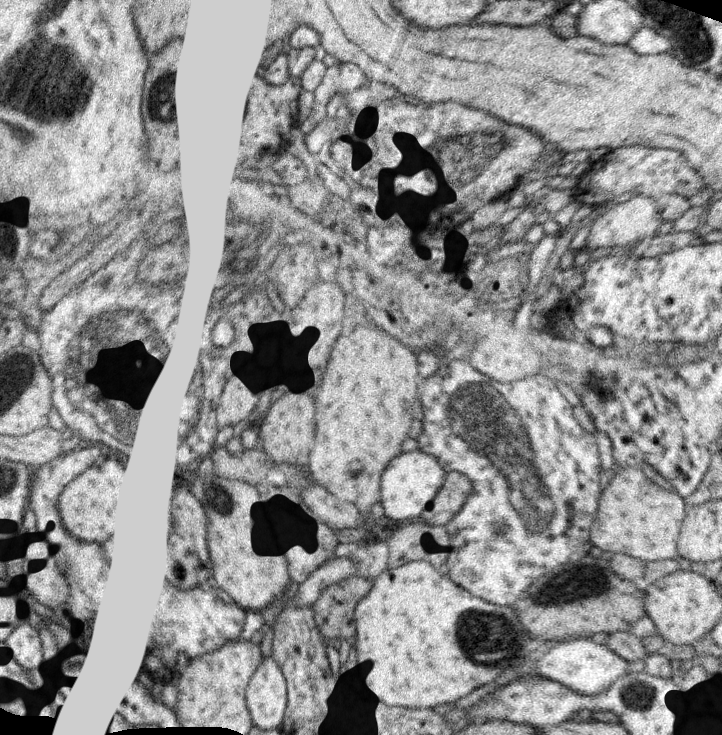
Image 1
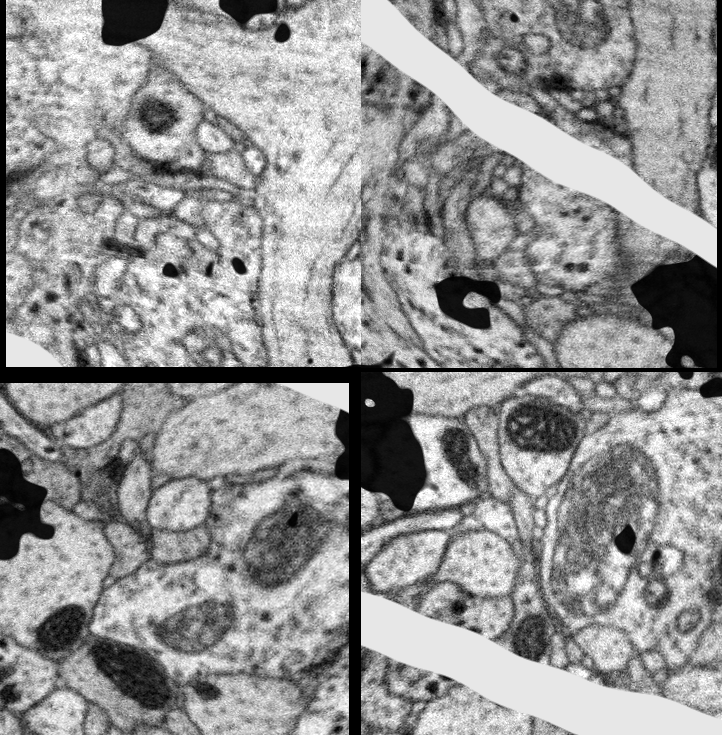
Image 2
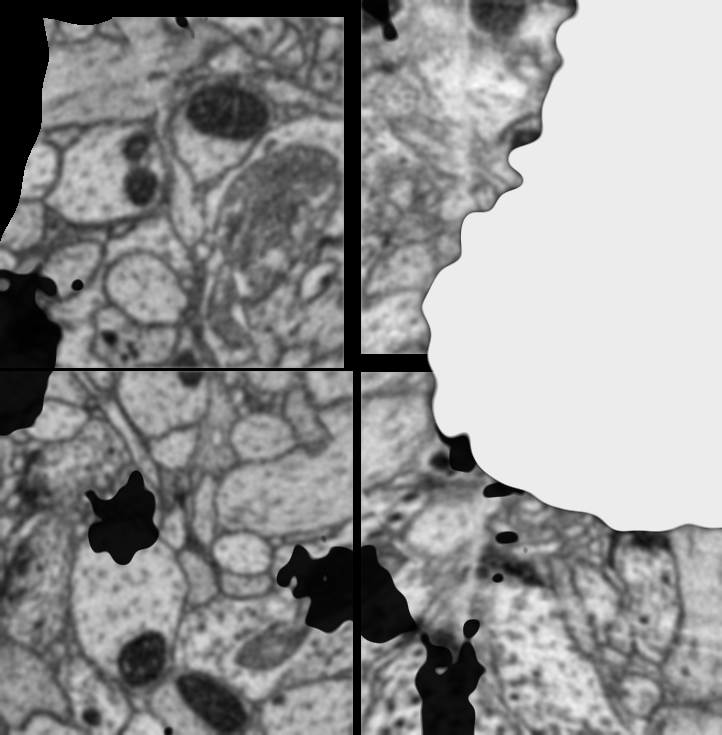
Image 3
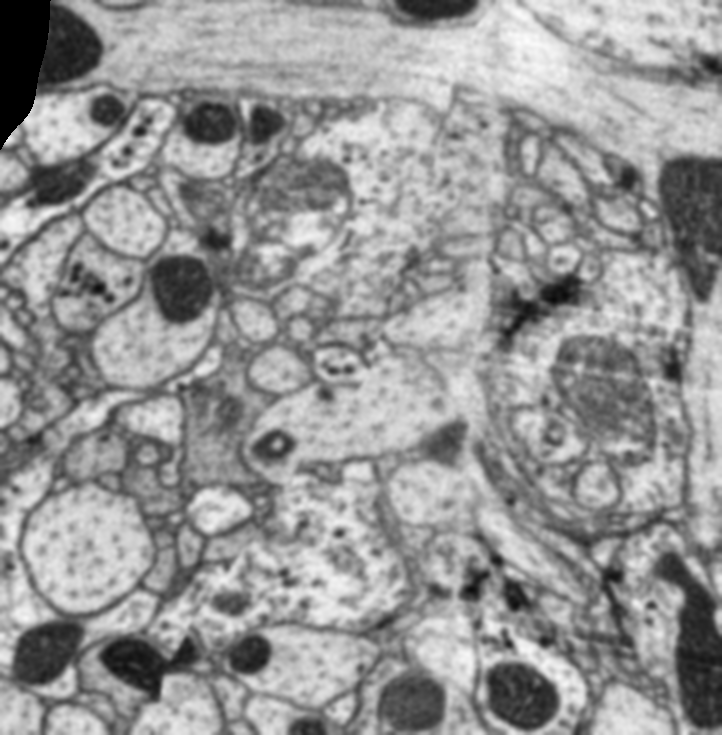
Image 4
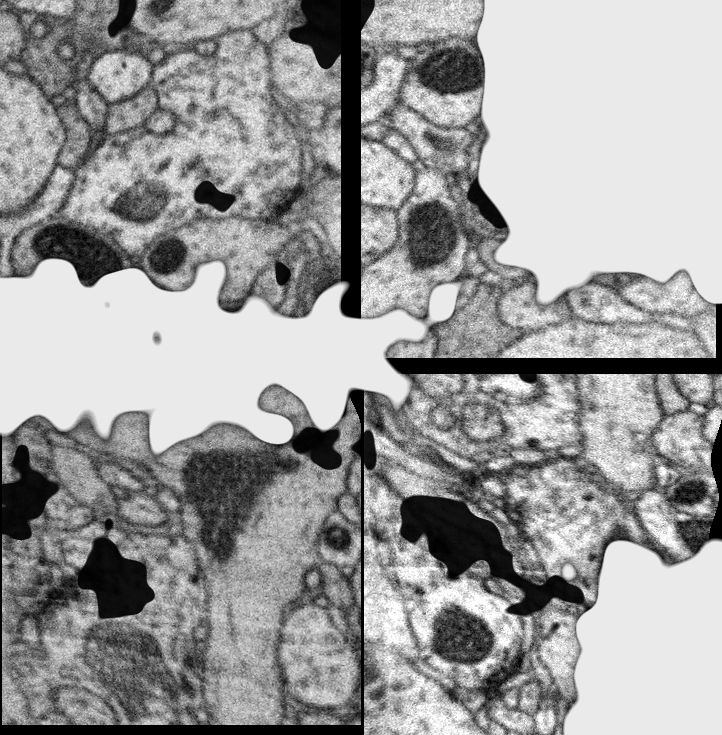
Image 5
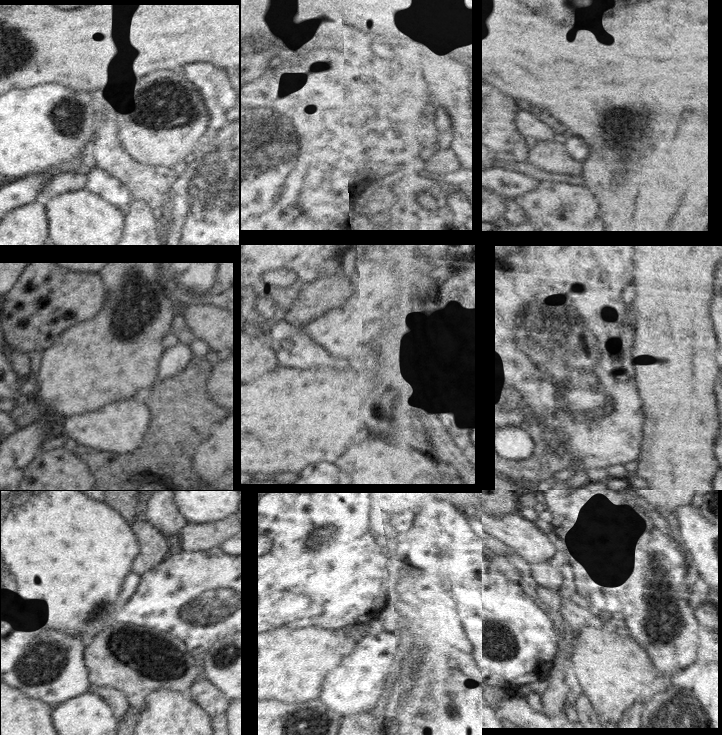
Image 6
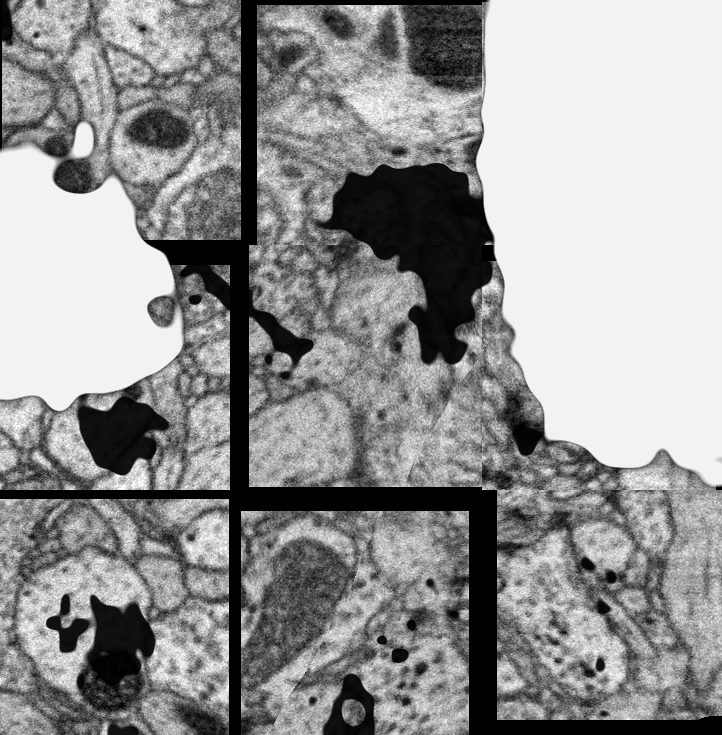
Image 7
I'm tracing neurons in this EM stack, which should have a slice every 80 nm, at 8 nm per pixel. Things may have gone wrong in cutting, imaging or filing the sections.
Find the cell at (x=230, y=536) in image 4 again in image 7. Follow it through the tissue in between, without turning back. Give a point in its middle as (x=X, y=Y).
(x=209, y=586)

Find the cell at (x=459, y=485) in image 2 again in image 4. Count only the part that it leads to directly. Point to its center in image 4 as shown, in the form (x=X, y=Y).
(x=62, y=127)

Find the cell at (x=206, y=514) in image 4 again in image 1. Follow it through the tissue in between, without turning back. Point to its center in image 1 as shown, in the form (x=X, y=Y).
(x=412, y=481)

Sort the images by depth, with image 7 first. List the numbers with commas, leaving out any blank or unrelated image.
7, 1, 3, 2, 6, 5, 4

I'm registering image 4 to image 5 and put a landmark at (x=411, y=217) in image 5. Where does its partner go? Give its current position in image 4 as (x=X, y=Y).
(x=163, y=272)

